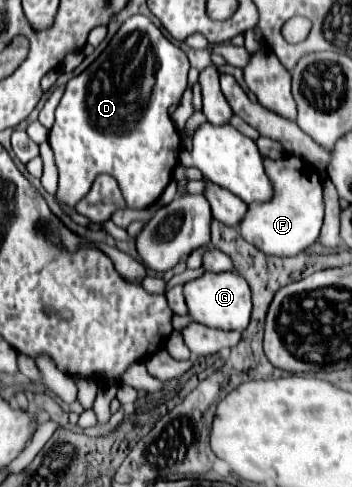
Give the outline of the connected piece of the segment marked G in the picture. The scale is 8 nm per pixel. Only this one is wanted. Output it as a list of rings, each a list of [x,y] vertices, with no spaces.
[[[205,273],[203,277],[185,283],[185,301],[189,307],[189,315],[195,323],[225,329],[225,331],[245,331],[251,317],[251,289],[247,281],[235,273]]]

